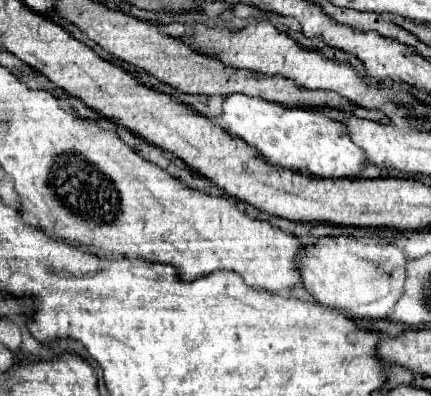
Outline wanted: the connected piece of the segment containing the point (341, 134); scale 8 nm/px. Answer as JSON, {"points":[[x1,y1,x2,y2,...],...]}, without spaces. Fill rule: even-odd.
{"points":[[236,93,226,97,224,111,218,119,220,123,226,123,232,137,244,139,266,161,280,167,298,169,300,173,310,173,316,177,356,177,370,165,364,151,350,139,348,129,324,111,304,107,292,109]]}

